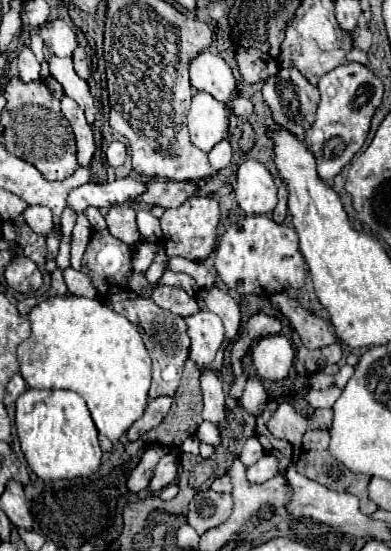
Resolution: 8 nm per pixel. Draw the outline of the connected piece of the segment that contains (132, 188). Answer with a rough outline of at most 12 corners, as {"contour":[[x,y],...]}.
{"contour":[[134,177],[86,183],[70,191],[68,207],[108,209],[130,203],[144,183]]}

